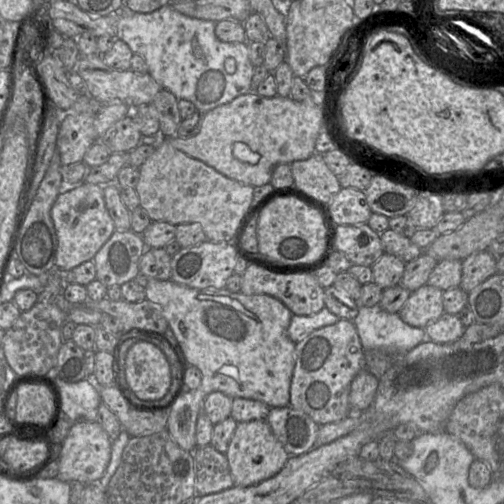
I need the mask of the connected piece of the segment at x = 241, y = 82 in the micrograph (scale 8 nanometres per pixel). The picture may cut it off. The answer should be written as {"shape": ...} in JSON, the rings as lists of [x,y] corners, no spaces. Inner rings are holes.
{"shape":[[[169,4],[151,13],[133,12],[123,5],[119,9],[116,38],[124,41],[134,54],[140,55],[148,66],[148,73],[177,99],[192,102],[200,113],[231,102],[252,91],[254,66],[249,59],[248,42],[227,43],[215,35],[217,22],[191,18],[173,9]]]}

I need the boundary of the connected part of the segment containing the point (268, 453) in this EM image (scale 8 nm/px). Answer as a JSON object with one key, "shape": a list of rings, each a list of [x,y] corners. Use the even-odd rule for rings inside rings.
{"shape":[[[263,419],[238,423],[225,455],[234,485],[239,487],[256,485],[275,476],[290,457],[273,434],[267,420]]]}

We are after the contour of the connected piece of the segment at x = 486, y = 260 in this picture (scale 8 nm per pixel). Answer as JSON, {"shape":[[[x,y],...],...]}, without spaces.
{"shape":[[[487,250],[471,254],[462,260],[460,287],[467,293],[471,292],[497,272],[497,258]]]}

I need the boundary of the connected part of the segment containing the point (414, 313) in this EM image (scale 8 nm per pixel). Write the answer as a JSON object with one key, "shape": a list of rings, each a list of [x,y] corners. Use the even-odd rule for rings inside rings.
{"shape":[[[427,283],[411,292],[398,314],[408,325],[425,328],[443,313],[443,291]]]}

